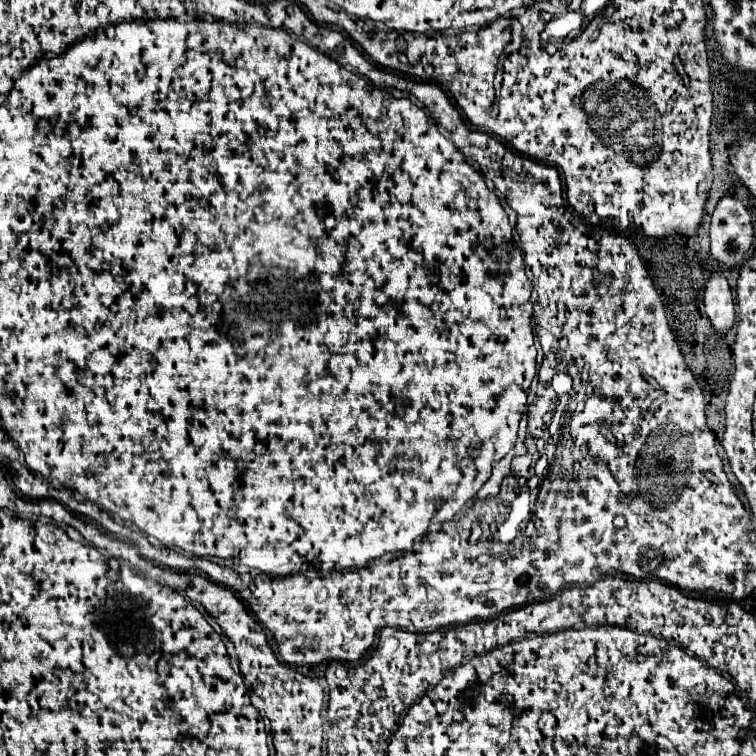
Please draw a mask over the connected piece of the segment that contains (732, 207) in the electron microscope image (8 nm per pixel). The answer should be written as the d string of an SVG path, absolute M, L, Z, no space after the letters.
M722 198L716 204L710 224L712 256L730 268L740 268L746 260L752 242L754 228L751 215L736 198Z

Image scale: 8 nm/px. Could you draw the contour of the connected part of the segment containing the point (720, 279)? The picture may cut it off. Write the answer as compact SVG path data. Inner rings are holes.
M712 272L710 280L706 282L704 290L704 306L706 314L712 322L712 326L724 334L726 330L732 328L736 316L734 316L734 300L732 292L728 286L728 280L724 278L722 272Z

